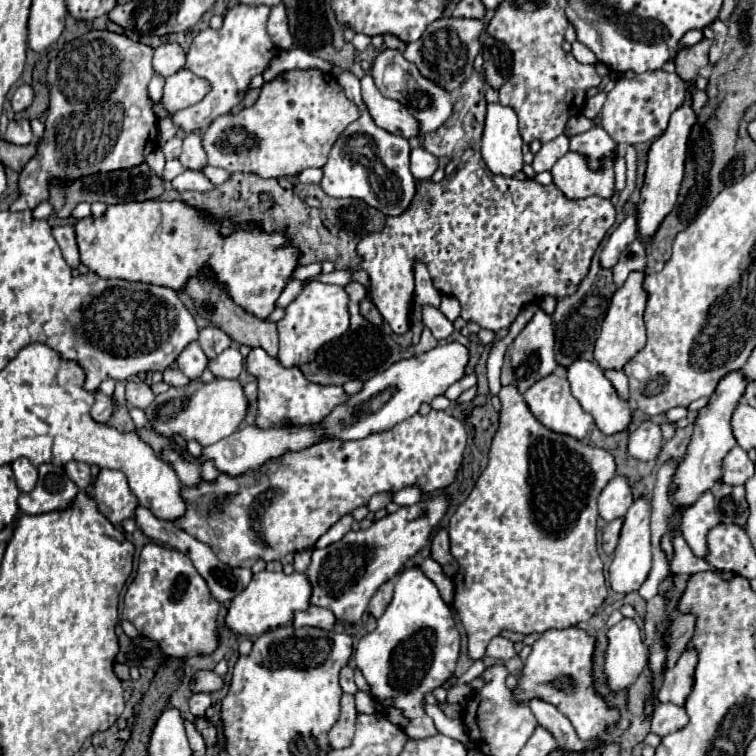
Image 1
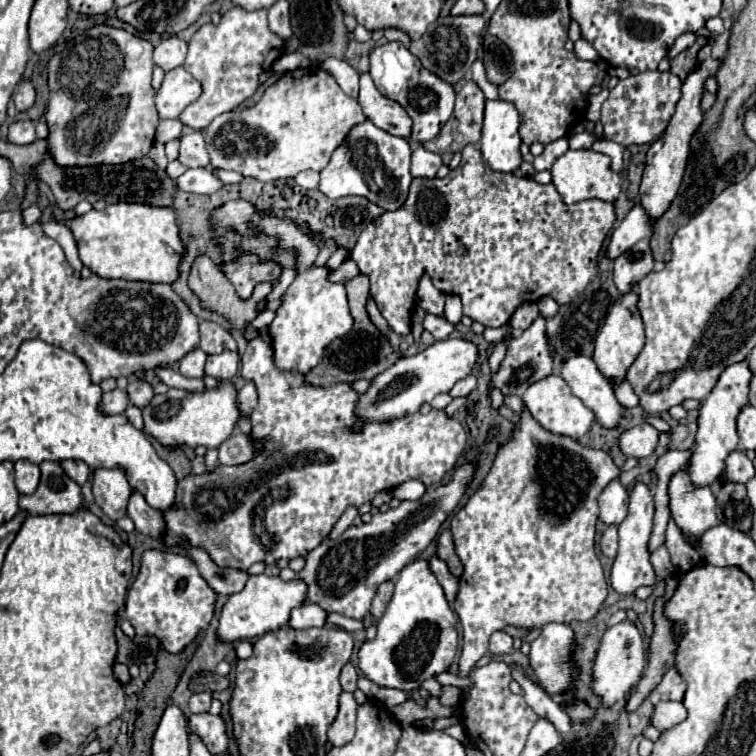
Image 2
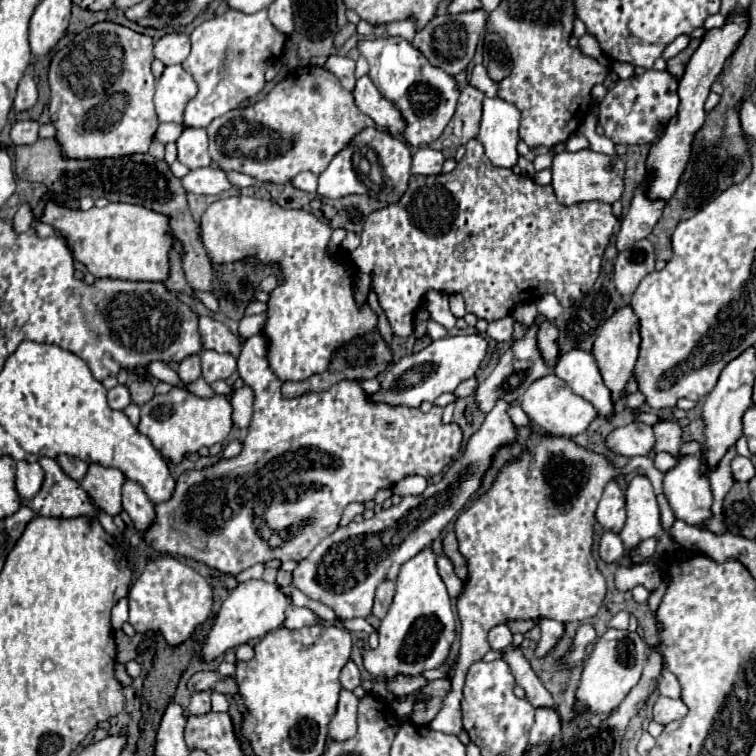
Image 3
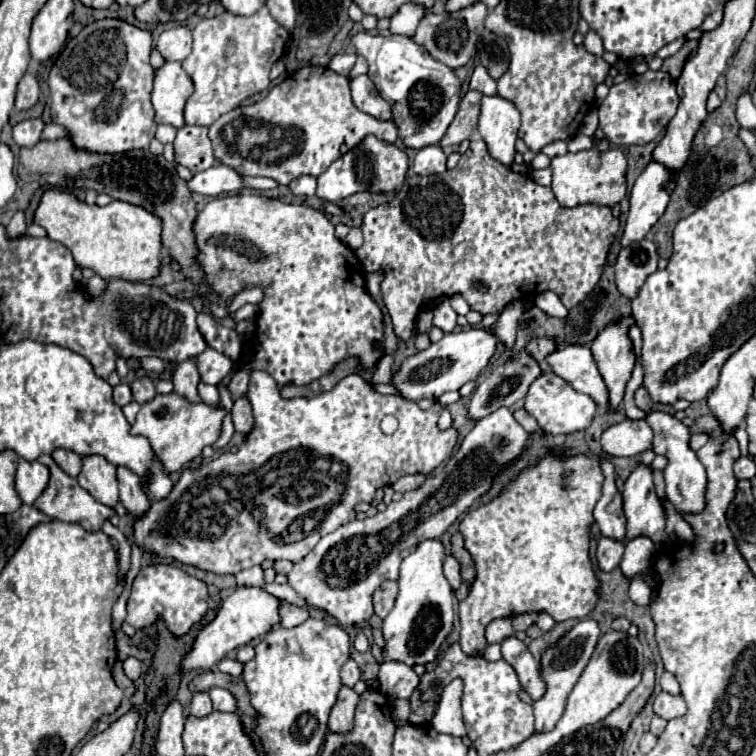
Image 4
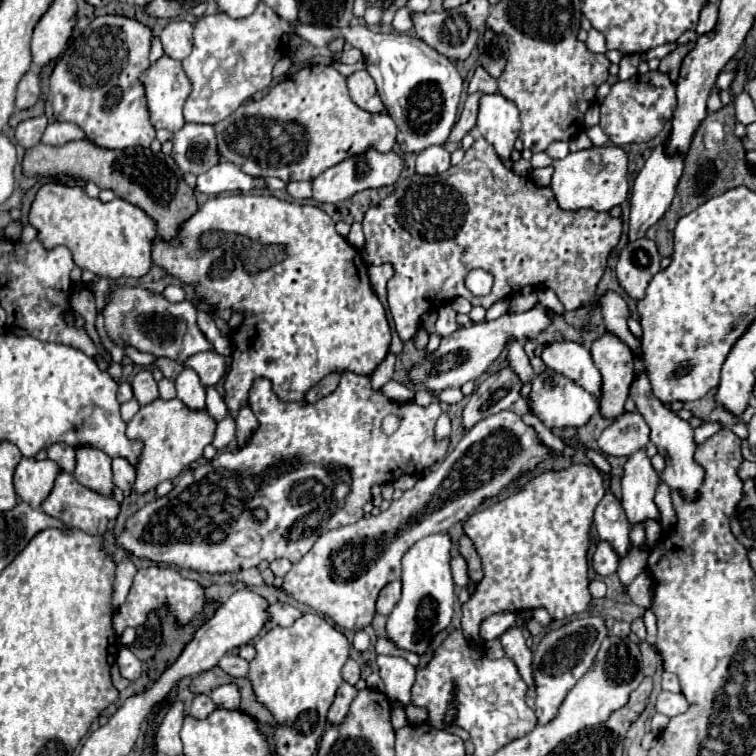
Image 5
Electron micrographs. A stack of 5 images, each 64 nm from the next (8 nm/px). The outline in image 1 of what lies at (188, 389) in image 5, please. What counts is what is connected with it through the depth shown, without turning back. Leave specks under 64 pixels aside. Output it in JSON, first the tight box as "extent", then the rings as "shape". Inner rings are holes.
{"extent":[176,342,208,378],"shape":[[[192,342],[192,344],[188,344],[188,348],[184,348],[184,352],[178,356],[176,362],[188,378],[200,378],[208,364],[208,358],[202,352],[202,348],[196,342]]]}

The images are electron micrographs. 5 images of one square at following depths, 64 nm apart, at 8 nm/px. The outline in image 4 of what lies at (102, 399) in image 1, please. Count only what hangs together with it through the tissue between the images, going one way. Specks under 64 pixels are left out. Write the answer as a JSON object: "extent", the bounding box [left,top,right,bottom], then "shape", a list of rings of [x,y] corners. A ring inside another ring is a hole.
{"extent":[114,382,132,406],"shape":[[[126,382],[118,384],[118,386],[114,388],[114,402],[116,402],[118,406],[124,406],[124,404],[128,404],[130,400],[132,400],[132,390],[130,390],[130,386],[128,386]]]}

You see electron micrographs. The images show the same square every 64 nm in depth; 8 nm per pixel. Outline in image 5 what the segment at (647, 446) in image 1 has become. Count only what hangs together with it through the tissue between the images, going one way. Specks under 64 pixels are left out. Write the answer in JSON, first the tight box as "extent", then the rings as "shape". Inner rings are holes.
{"extent":[598,412,650,456],"shape":[[[624,412],[598,438],[606,456],[630,456],[648,444],[650,428],[638,412]]]}

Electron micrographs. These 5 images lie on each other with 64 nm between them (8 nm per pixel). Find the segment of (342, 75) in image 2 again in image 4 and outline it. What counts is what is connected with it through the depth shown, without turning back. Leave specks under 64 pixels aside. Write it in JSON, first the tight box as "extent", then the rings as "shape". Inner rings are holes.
{"extent":[328,52,356,74],"shape":[[[346,52],[346,54],[336,54],[332,60],[330,60],[330,64],[328,64],[328,68],[332,68],[334,72],[338,72],[338,74],[348,74],[350,72],[350,68],[354,66],[354,62],[356,62],[356,54],[352,54],[352,52]]]}

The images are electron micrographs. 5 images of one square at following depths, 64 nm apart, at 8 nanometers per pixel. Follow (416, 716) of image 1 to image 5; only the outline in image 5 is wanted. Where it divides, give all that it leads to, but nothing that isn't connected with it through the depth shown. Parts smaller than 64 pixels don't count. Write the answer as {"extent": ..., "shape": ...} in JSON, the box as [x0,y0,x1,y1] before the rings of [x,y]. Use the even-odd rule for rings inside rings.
{"extent":[388,532,454,654],"shape":[[[436,532],[414,546],[402,558],[402,598],[396,608],[388,616],[388,636],[398,648],[412,650],[416,654],[424,654],[428,646],[428,638],[436,632],[444,630],[452,620],[454,606],[454,580],[450,572],[452,560],[452,538],[448,532]]]}

